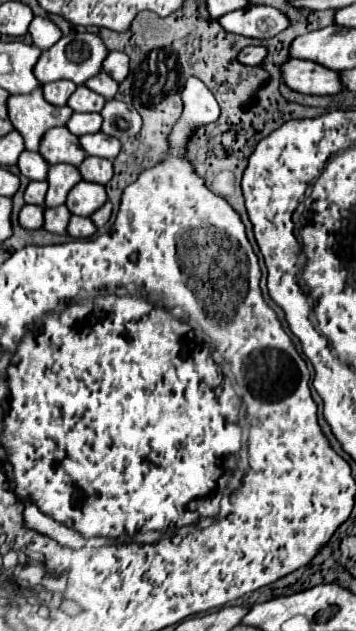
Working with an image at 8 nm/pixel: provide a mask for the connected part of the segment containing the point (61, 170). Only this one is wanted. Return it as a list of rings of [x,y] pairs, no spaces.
[[[53,164],[49,166],[49,174],[47,174],[47,200],[45,206],[53,208],[53,206],[61,206],[67,200],[69,190],[81,180],[81,174],[75,166],[71,164]]]

